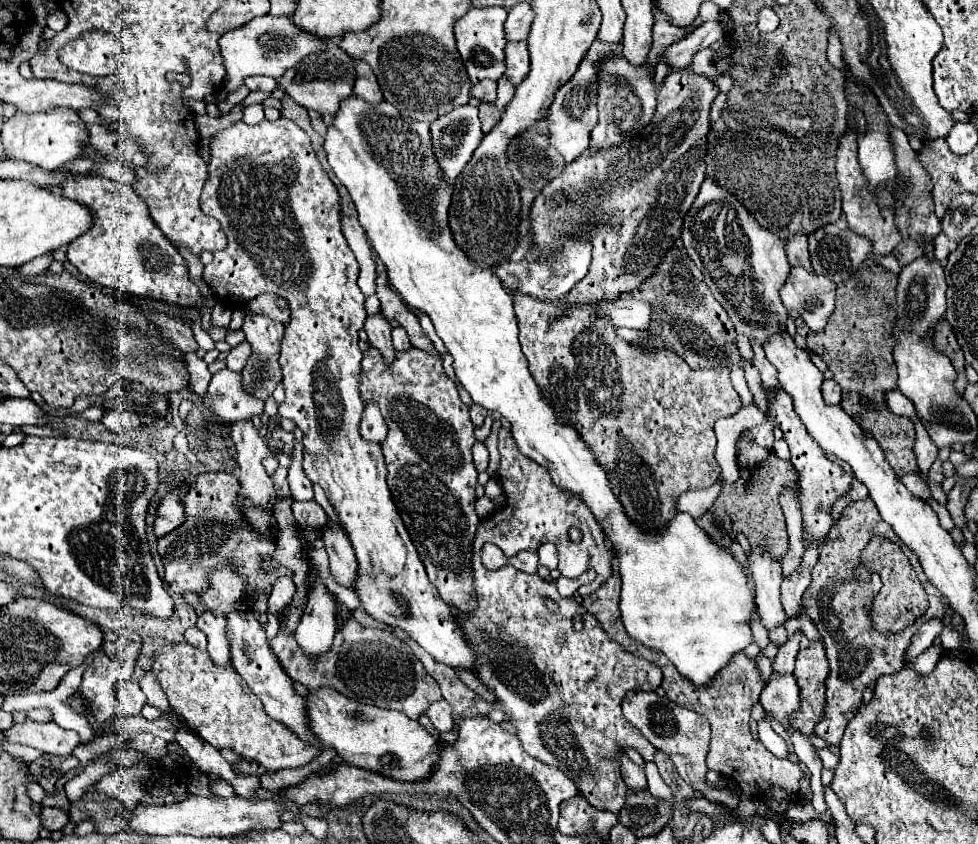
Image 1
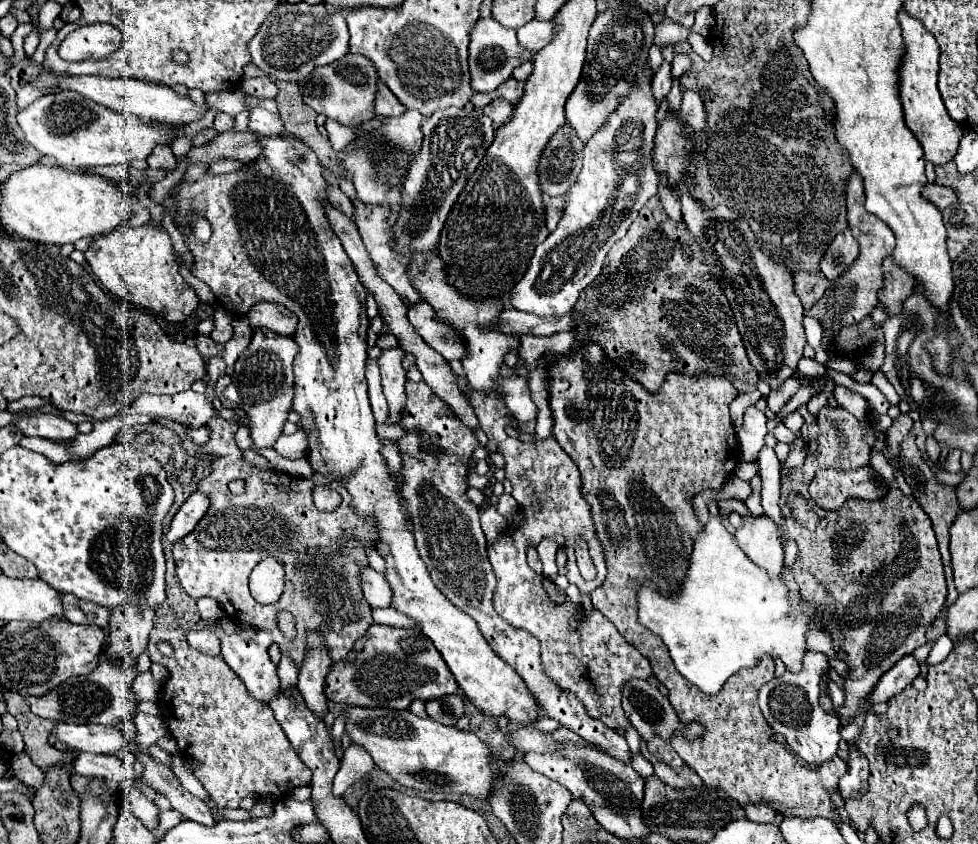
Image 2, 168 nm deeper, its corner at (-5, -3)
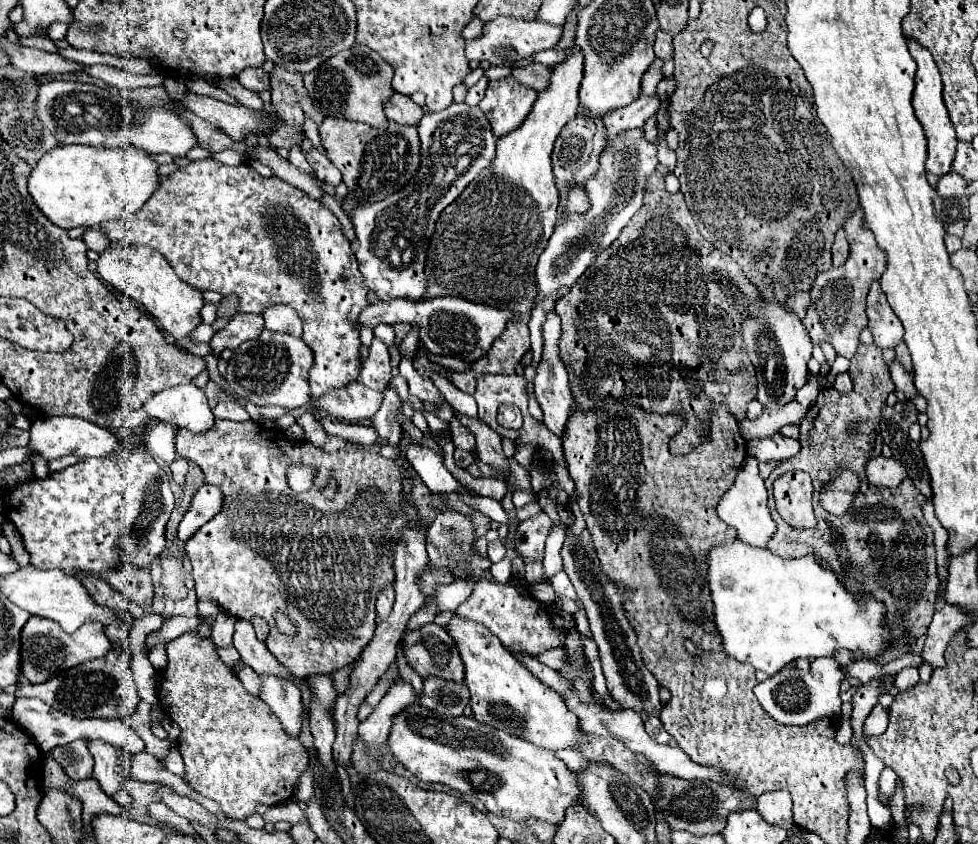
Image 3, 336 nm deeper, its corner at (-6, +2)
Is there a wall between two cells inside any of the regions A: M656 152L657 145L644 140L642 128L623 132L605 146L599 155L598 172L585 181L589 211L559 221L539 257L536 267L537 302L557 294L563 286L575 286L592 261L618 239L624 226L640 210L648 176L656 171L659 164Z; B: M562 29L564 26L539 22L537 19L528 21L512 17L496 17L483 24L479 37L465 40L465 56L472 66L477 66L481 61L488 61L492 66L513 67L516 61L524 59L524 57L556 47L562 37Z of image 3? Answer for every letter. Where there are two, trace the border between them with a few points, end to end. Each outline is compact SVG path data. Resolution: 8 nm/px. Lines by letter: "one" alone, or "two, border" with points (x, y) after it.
A: one
B: one

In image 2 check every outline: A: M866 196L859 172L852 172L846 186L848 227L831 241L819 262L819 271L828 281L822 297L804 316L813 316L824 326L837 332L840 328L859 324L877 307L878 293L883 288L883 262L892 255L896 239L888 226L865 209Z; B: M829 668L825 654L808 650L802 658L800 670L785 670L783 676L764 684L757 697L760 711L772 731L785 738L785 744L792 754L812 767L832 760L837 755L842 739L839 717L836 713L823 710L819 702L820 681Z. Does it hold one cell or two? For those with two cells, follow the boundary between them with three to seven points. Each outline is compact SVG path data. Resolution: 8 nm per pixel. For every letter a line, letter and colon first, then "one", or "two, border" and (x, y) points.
A: two, border (848, 226), (859, 247), (857, 258), (836, 279), (828, 281)
B: one

